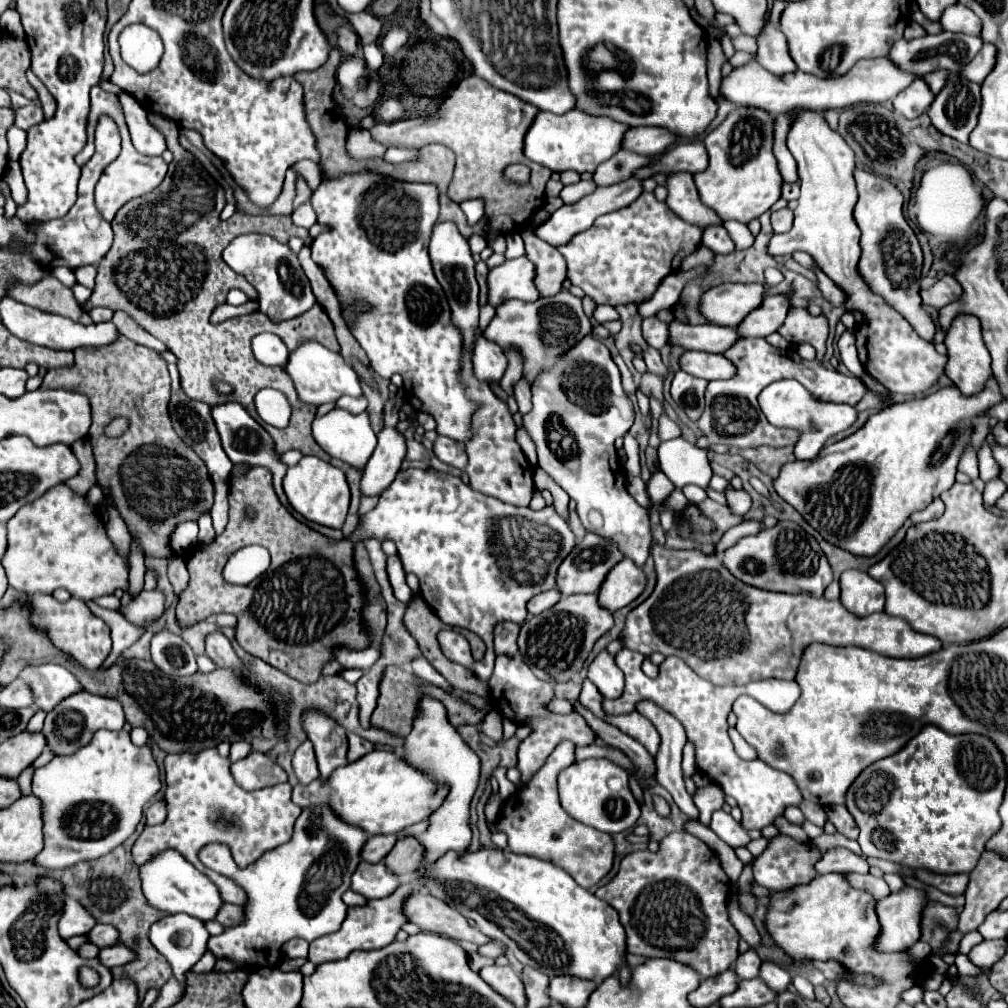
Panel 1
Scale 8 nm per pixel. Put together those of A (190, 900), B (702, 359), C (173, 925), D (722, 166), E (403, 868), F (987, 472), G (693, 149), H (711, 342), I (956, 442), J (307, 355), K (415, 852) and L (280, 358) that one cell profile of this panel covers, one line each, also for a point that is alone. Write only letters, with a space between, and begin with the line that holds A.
A
B
C
D
E K
F
G
H
I
J
L

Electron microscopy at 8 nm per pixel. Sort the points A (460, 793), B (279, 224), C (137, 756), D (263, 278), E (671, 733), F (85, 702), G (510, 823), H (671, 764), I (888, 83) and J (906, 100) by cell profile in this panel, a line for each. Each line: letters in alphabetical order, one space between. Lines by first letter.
A
B
C
D
E H
F
G
I
J

